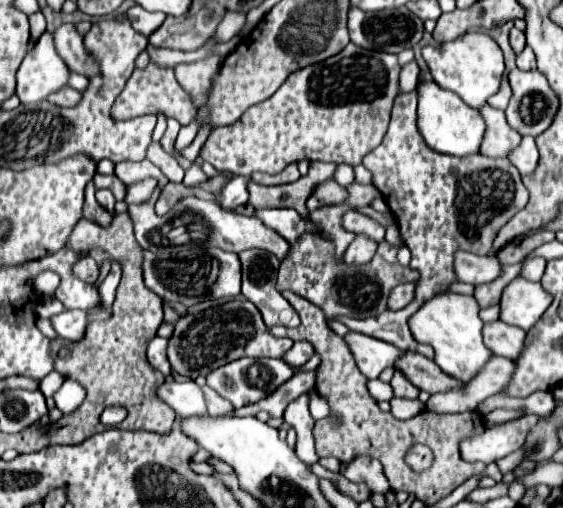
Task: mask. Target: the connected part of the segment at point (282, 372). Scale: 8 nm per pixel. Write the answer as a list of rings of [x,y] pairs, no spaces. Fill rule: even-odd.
[[[240,358],[210,372],[206,376],[206,384],[214,388],[222,398],[230,400],[234,408],[240,408],[268,396],[272,390],[276,390],[280,384],[284,384],[292,376],[294,376],[292,368],[280,358]]]

